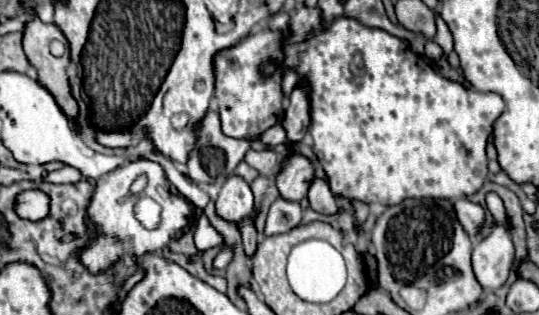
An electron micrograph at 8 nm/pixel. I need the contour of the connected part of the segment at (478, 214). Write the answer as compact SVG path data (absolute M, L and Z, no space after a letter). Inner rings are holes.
M456 199L454 201L454 209L456 209L456 217L462 223L464 231L474 237L480 229L480 225L484 223L484 209L468 199Z

